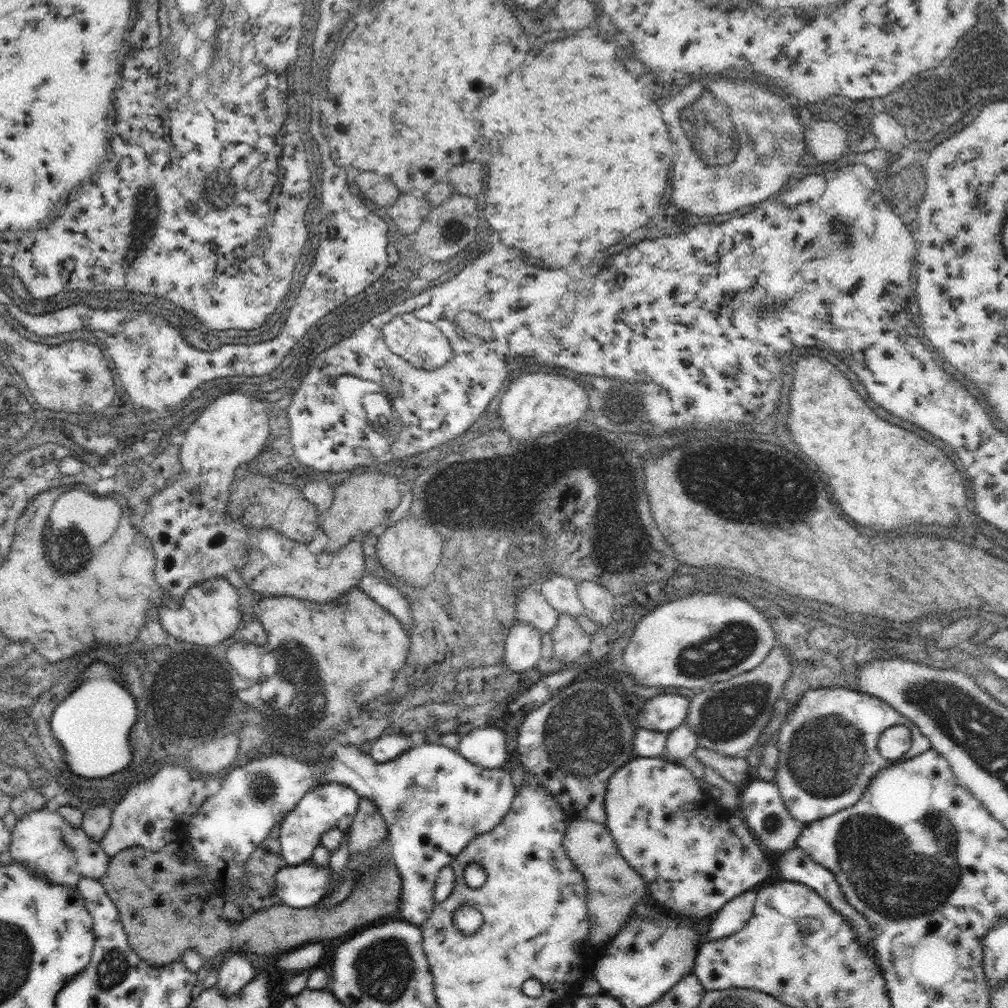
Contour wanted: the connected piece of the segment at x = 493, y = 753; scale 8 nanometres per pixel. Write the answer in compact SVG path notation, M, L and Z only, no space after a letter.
M477 728L459 740L457 754L477 766L483 766L485 770L495 770L507 758L505 746L509 746L509 740L503 738L501 730Z

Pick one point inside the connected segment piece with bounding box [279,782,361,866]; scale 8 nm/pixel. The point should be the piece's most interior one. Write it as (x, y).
(333, 806)

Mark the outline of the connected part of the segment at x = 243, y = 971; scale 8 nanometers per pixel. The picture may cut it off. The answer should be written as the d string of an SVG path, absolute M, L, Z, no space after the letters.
M233 954L221 964L217 972L217 984L213 988L217 988L223 998L233 998L245 984L255 978L253 966L249 964L249 956L243 954Z

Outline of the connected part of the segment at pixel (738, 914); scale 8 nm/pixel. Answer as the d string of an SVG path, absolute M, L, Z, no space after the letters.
M747 890L743 894L739 894L737 898L731 898L729 902L725 902L725 906L715 914L715 920L711 920L709 924L709 932L707 932L707 940L711 938L727 938L735 932L739 932L751 918L753 914L753 904L755 904L755 892Z

